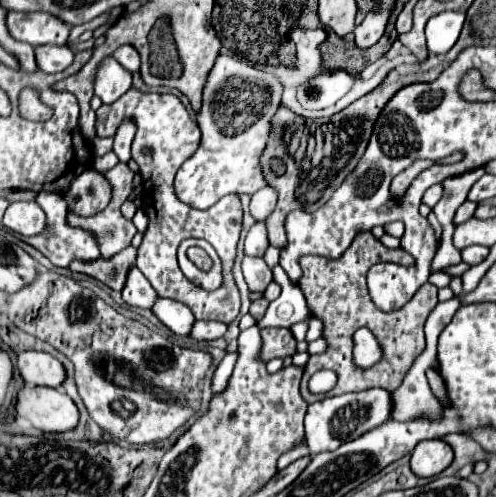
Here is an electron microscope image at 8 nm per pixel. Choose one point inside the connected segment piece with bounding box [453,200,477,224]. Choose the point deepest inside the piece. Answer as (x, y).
(466, 210)

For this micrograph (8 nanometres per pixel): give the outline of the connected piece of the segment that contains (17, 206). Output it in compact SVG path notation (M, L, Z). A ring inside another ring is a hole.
M13 202L3 216L3 226L23 236L37 236L45 230L47 218L37 202Z

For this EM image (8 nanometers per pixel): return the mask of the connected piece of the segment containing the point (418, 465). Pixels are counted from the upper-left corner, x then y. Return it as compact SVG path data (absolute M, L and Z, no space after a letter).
M423 440L411 454L411 470L417 476L437 476L453 462L453 450L445 440Z

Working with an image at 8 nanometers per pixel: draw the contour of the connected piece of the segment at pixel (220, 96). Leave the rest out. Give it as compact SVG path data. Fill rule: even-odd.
M219 54L215 58L215 64L207 76L205 88L203 88L203 102L201 110L197 112L197 126L201 130L201 144L197 152L183 162L175 176L175 194L179 196L181 202L185 202L191 208L197 210L207 210L219 198L227 194L255 194L257 190L267 186L267 180L263 176L263 168L259 164L261 152L267 146L269 132L271 132L271 118L275 116L279 104L281 104L281 94L283 94L283 84L267 72L261 72L249 64L243 64L235 60L233 56Z

